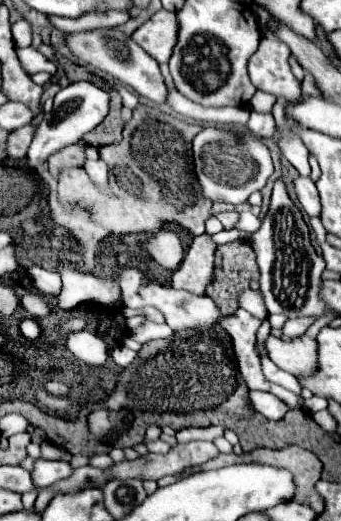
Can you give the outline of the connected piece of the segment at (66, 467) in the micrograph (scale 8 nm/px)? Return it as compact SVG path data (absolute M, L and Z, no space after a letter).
M41 458L35 462L31 478L35 480L35 486L41 490L41 488L47 488L47 486L63 480L63 478L69 478L71 472L73 472L73 468L67 462L59 462L59 460L51 462L51 460Z

